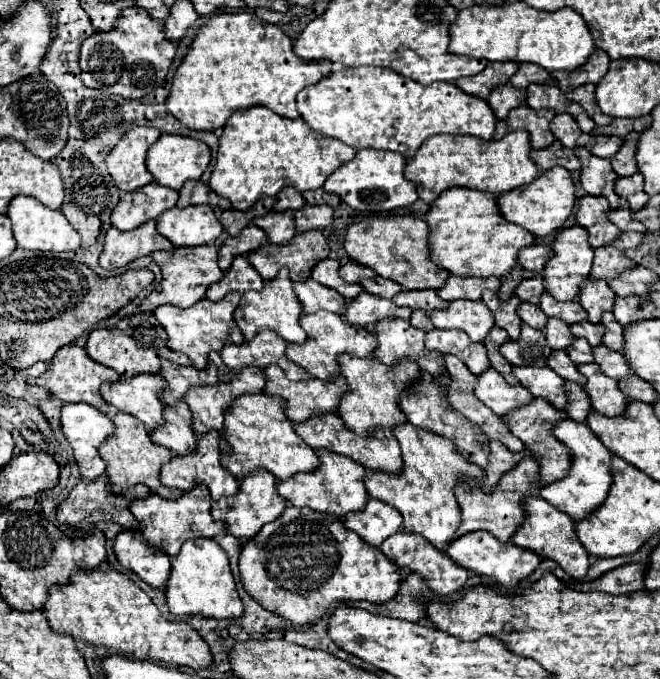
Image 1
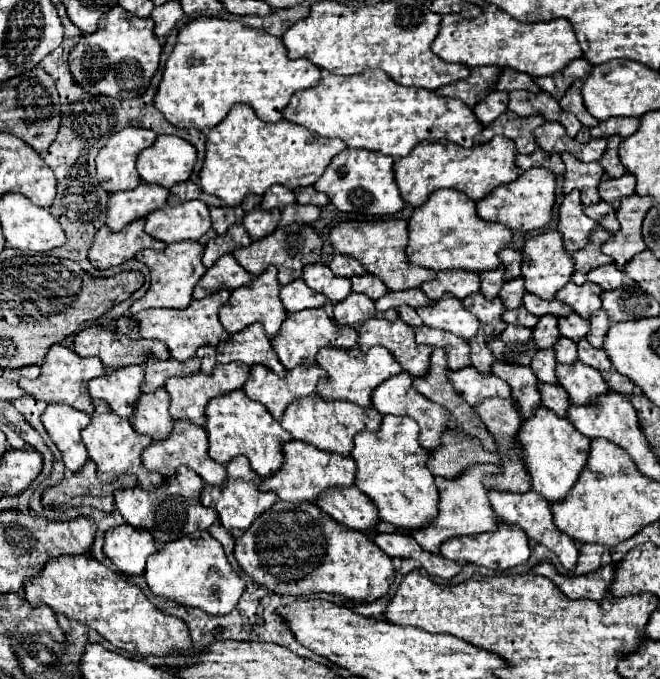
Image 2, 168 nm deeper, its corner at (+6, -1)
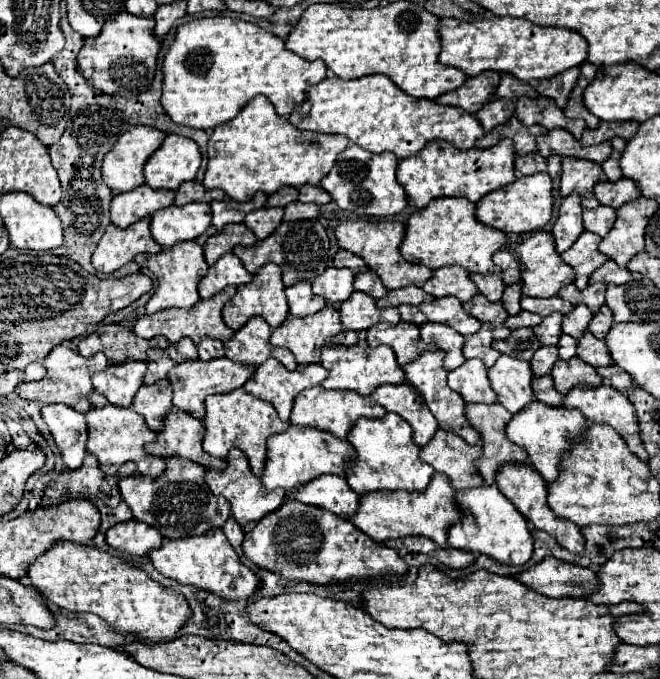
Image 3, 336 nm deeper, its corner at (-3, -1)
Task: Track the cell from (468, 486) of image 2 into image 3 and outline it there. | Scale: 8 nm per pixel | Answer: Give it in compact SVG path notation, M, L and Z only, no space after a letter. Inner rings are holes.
M439 472L433 474L425 492L367 492L365 496L359 496L359 508L351 516L351 524L355 524L355 528L359 528L377 542L419 534L435 540L435 544L439 546L447 546L447 528L455 520L459 520L459 512L455 506L455 490Z

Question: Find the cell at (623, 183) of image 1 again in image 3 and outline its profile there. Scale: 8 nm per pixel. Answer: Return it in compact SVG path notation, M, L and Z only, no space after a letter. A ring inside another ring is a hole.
M621 178L619 182L607 182L607 180L597 182L593 192L595 192L595 198L599 200L599 204L611 206L615 210L619 206L623 206L625 202L639 198L639 190L635 188L635 182L627 180L627 178Z

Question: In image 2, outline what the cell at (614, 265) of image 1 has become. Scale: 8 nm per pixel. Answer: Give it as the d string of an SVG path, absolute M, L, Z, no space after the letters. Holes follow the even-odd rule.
M598 228L596 234L592 236L592 242L586 248L582 248L582 250L572 254L574 264L576 264L576 270L574 270L574 276L572 276L574 284L584 284L586 282L586 274L590 270L612 262L612 258L602 252L602 244L606 240L610 240L610 238L612 238L612 232L608 232L604 228Z

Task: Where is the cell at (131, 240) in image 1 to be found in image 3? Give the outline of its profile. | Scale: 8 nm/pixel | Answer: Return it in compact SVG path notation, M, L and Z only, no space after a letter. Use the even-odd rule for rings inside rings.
M141 218L129 228L117 228L115 224L109 224L91 256L91 264L97 272L111 274L123 264L131 262L137 254L157 254L159 250L161 246L151 238L149 232L149 218Z

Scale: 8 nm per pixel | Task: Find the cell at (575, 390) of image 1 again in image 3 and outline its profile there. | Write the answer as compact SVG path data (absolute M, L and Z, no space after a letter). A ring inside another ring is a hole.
M533 376L531 380L531 386L535 390L535 398L549 404L549 406L559 406L563 404L563 394L559 394L553 386L553 380L551 376Z

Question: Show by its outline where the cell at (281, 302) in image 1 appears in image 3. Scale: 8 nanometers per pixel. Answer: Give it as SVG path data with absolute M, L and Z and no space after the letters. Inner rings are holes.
M277 264L261 266L253 274L253 280L249 284L243 284L243 286L237 288L237 294L233 296L233 300L223 306L221 316L223 316L223 322L231 330L239 330L251 316L263 316L271 328L277 328L289 316L287 298L285 298L285 286L281 282L281 268Z

